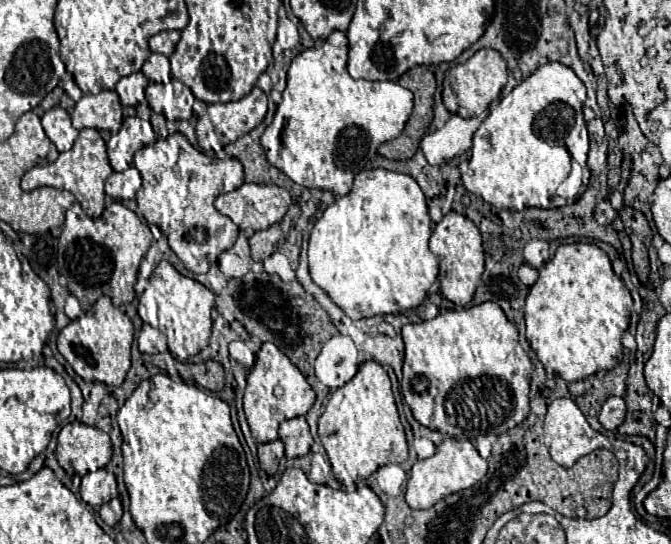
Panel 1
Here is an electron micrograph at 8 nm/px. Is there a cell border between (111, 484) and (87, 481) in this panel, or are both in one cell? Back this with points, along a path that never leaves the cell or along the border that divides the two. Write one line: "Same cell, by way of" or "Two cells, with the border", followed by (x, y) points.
Same cell, by way of (101, 490)

